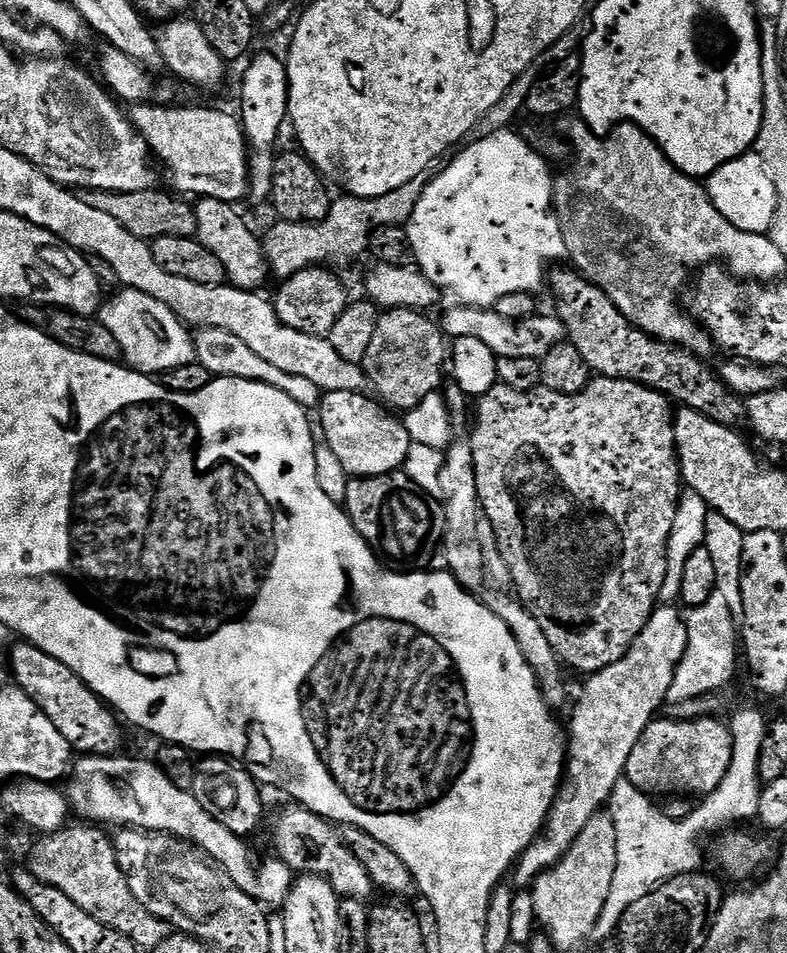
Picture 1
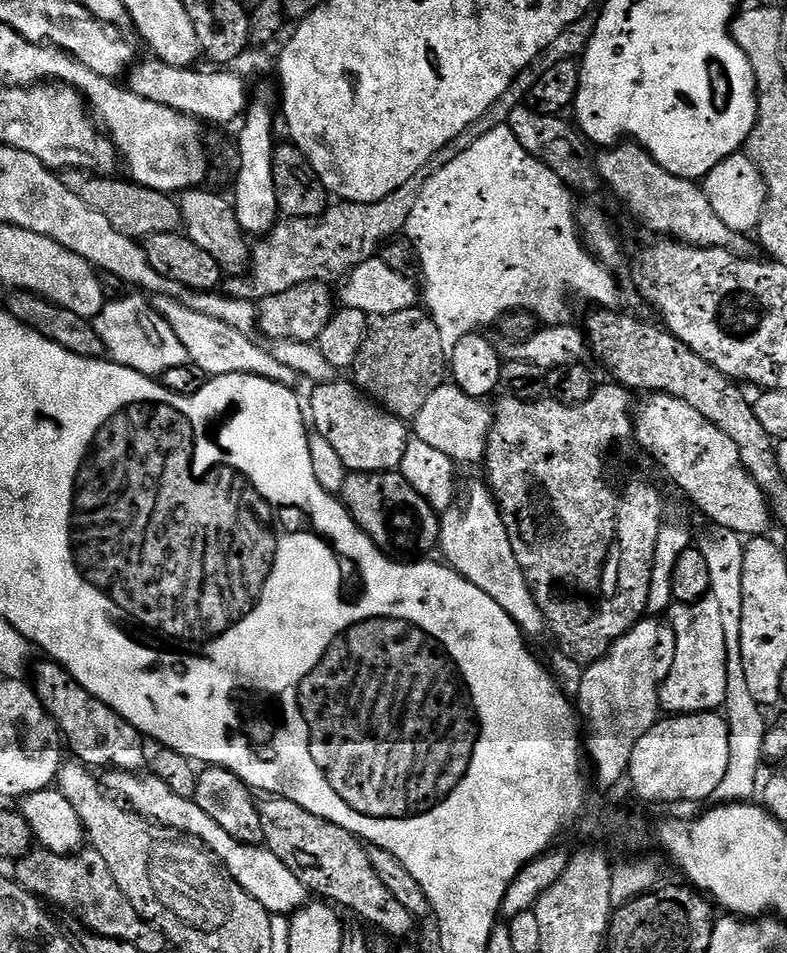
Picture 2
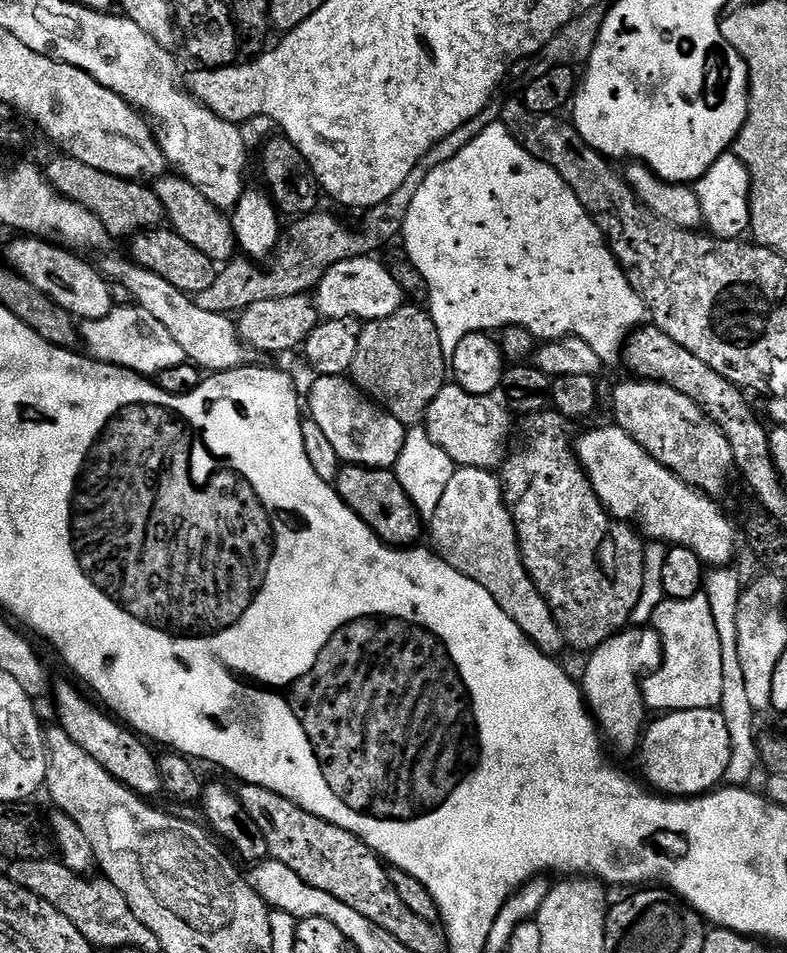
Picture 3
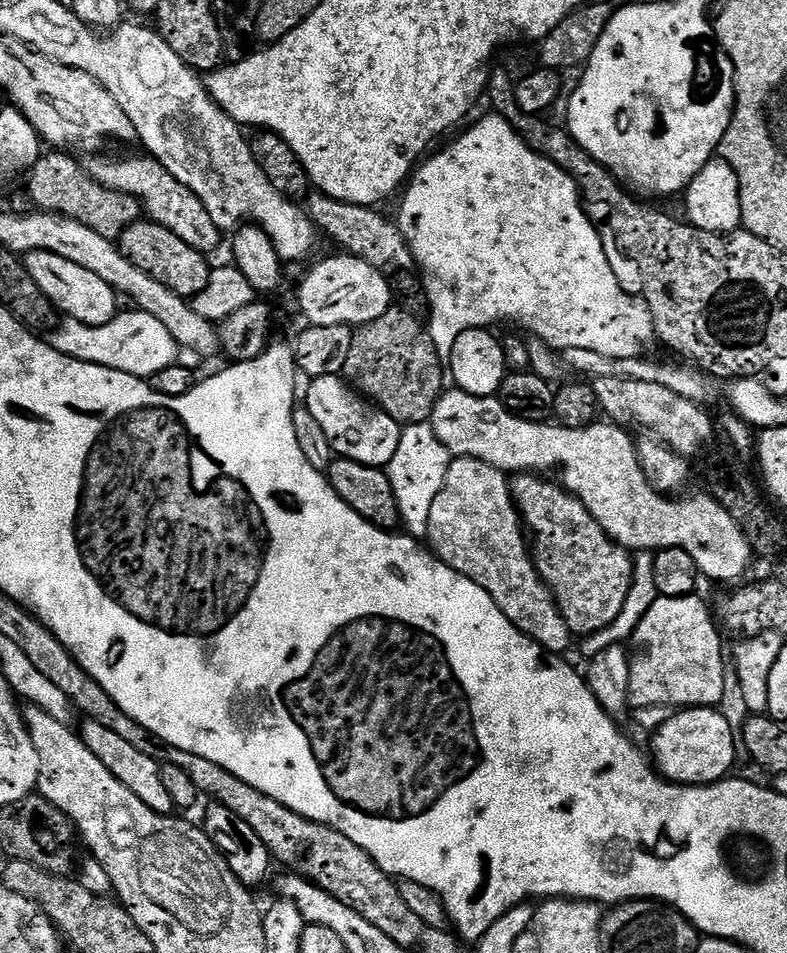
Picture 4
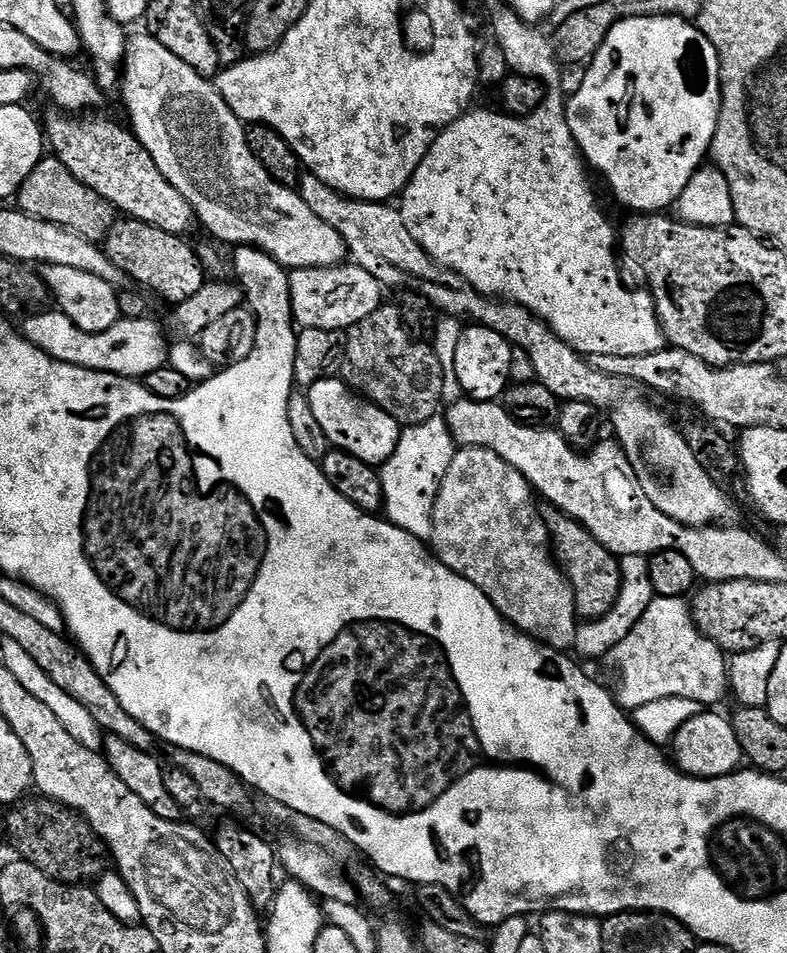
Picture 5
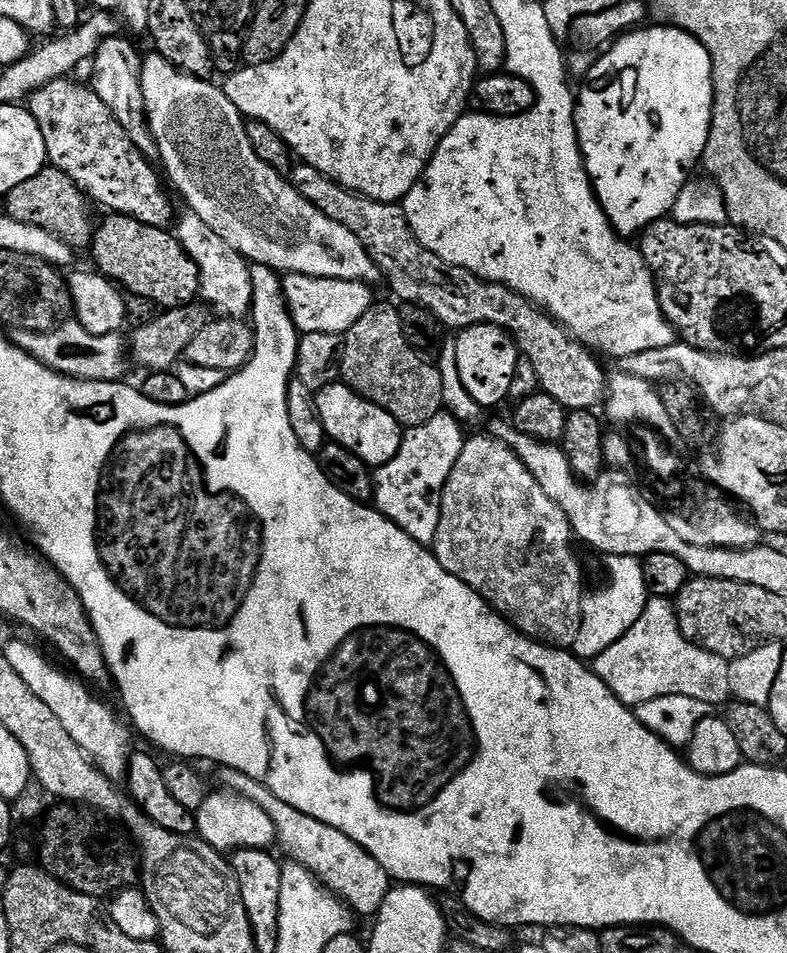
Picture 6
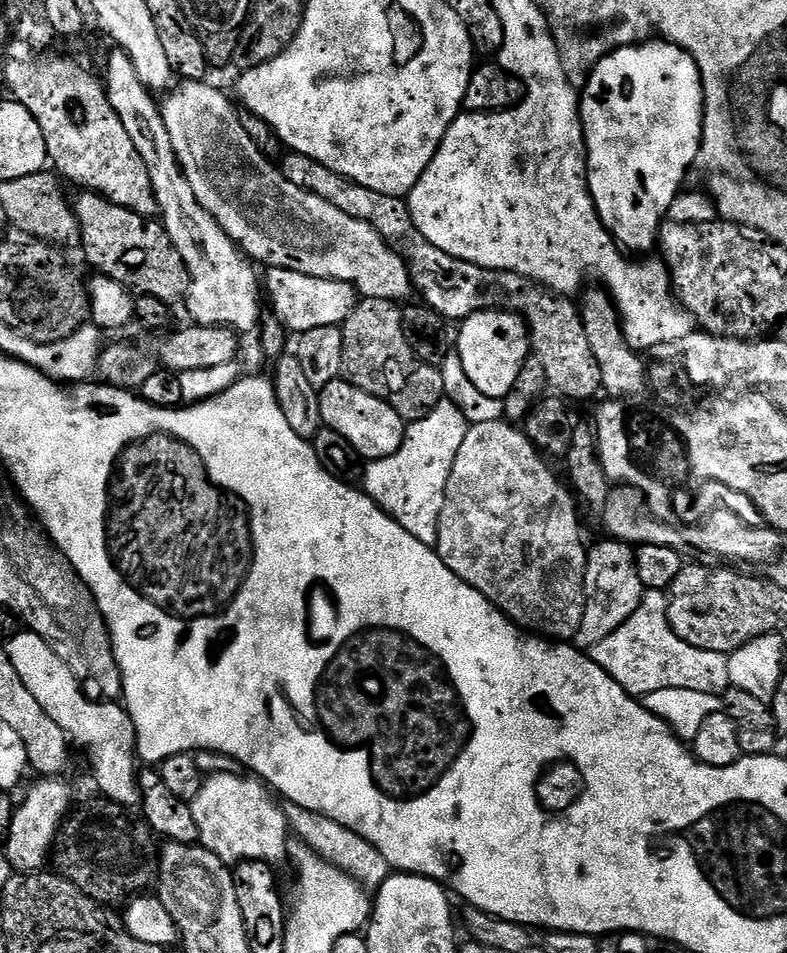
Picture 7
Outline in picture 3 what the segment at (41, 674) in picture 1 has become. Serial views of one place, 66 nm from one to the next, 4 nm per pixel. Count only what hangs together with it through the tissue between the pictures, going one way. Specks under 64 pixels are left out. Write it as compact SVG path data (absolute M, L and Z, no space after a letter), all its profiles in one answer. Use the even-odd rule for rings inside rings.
M71 679L68 680L60 680L57 684L55 681L50 696L56 699L56 716L60 719L57 720L58 726L63 732L70 734L70 742L74 742L74 746L82 746L82 750L86 750L86 754L90 754L90 758L94 758L94 762L102 766L102 770L106 770L127 788L131 788L137 796L152 798L148 796L161 795L164 787L158 774L157 753L152 753L147 748L149 745L137 733L121 723L115 715L105 711L99 703L91 704L75 688L77 685Z

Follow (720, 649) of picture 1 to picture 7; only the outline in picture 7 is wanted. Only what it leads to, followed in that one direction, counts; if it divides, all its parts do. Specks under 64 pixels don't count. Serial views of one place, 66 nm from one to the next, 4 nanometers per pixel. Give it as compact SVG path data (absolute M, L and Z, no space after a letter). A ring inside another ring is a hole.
M645 591L643 598L625 616L622 626L592 647L590 659L633 698L671 688L720 696L730 688L728 656L698 650L679 640L668 621L668 601L663 591Z

